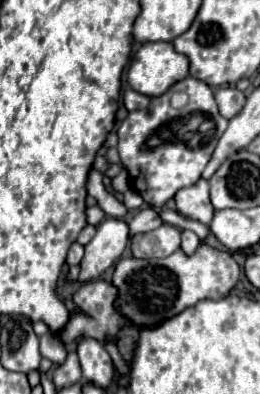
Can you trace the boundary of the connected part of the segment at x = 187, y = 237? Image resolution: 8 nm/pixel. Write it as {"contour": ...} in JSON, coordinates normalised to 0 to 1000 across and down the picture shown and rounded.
{"contour":[[[696,586],[696,632],[712,642],[742,642],[765,617],[773,617],[773,607],[742,586]]]}

